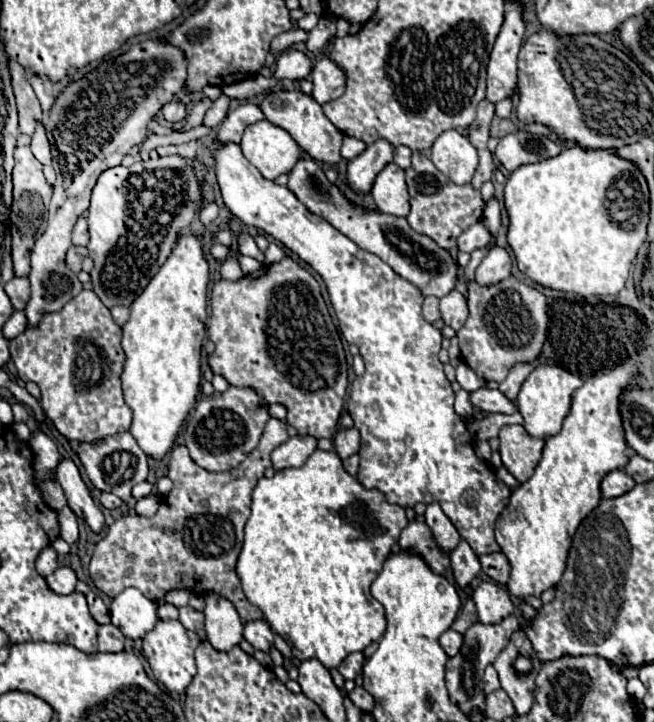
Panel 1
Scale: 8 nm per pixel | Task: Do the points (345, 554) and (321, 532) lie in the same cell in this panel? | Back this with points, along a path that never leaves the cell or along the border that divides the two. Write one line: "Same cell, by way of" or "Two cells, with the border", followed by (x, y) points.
Same cell, by way of (340, 558)

